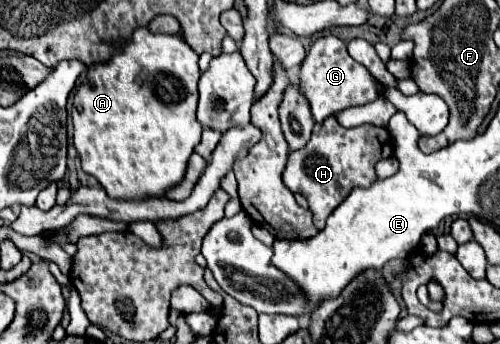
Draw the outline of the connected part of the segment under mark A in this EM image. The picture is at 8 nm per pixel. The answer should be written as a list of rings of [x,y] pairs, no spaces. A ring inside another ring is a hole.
[[[138,27],[130,43],[122,43],[118,49],[120,51],[116,51],[108,61],[88,67],[86,79],[74,95],[74,145],[80,155],[82,169],[96,177],[110,197],[158,197],[182,181],[188,157],[200,143],[202,125],[196,119],[196,85],[200,79],[198,55],[180,35],[154,35],[146,27]]]

